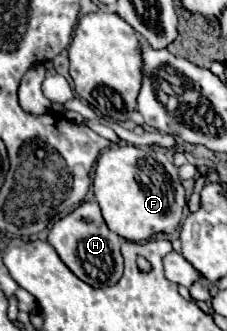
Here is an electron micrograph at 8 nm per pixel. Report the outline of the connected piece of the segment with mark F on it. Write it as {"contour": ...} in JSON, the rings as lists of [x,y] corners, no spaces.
{"contour":[[[132,144],[112,146],[98,156],[92,190],[108,228],[130,242],[144,242],[158,232],[174,232],[186,206],[178,168],[166,152]]]}

